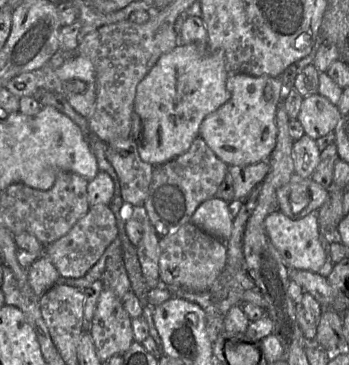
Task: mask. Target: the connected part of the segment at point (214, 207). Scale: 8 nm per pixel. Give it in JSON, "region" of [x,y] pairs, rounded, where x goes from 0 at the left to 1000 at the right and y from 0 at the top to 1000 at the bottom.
{"region":[[[619,537],[579,553],[553,584],[544,608],[593,638],[650,663],[668,627],[656,556]]]}

